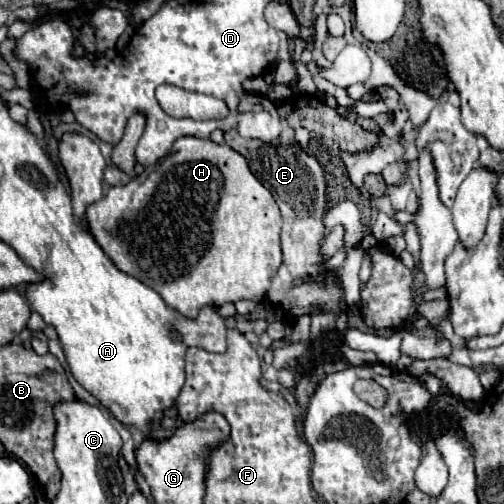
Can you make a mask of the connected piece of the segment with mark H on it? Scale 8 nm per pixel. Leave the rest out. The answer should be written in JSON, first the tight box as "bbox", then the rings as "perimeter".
{"bbox":[84,137,282,319],"perimeter":[[[180,137],[174,143],[172,153],[168,157],[164,157],[162,161],[158,161],[154,165],[154,171],[136,189],[134,189],[134,179],[128,185],[112,187],[100,201],[96,201],[96,203],[92,203],[88,207],[88,211],[84,213],[84,223],[86,221],[88,221],[90,235],[96,239],[96,243],[102,247],[102,251],[112,259],[112,263],[120,271],[144,281],[148,287],[152,287],[156,293],[160,293],[160,297],[166,301],[166,305],[170,309],[178,311],[180,315],[184,315],[188,319],[194,319],[200,313],[200,309],[204,309],[208,305],[220,307],[224,303],[236,303],[236,301],[242,301],[242,299],[250,299],[254,303],[260,303],[262,297],[266,295],[268,287],[270,287],[272,275],[282,265],[282,249],[280,249],[282,219],[280,219],[280,209],[278,209],[272,193],[250,173],[248,163],[246,163],[246,159],[240,153],[232,151],[228,145],[216,145],[210,139]]]}

